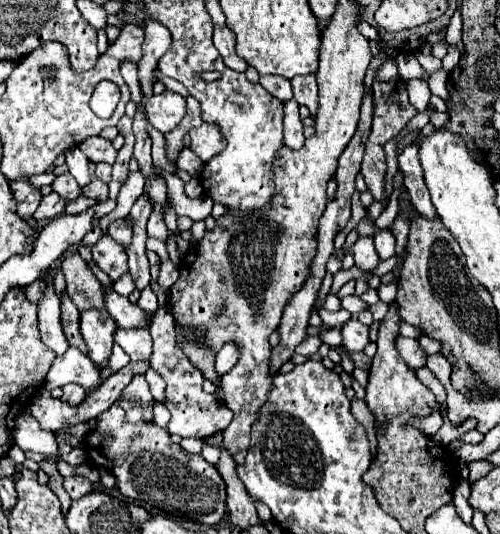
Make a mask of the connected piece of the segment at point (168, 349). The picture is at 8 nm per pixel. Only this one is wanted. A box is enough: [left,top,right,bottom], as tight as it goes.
[150,304,234,440]

